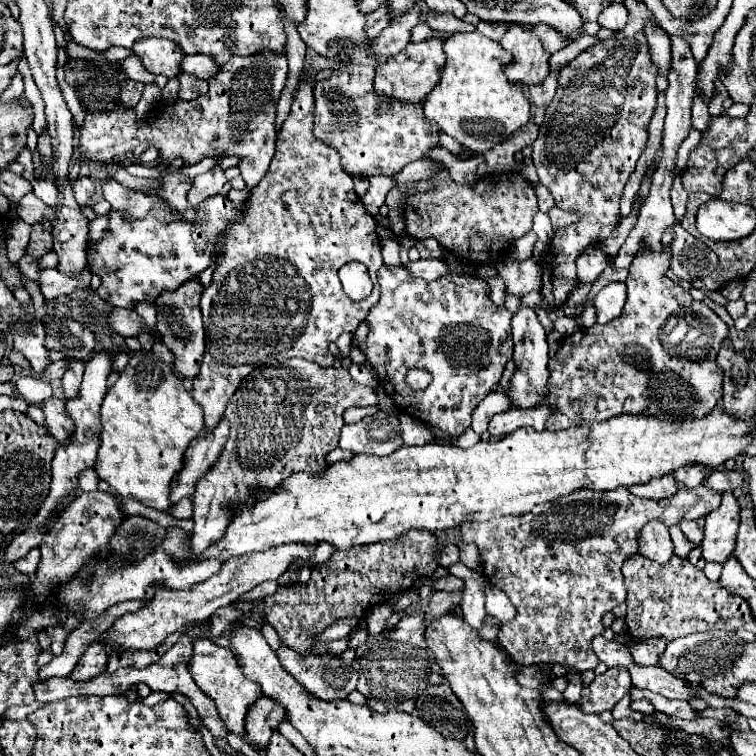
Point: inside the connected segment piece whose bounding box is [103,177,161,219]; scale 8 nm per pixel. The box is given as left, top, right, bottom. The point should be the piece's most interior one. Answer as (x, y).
(130, 203)

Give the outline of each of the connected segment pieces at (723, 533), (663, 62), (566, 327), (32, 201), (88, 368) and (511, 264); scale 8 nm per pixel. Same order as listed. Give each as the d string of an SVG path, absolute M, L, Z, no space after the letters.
M723 493L719 509L705 517L705 537L701 541L701 553L705 561L725 563L735 549L735 533L739 527L739 505L733 493Z
M647 21L647 41L649 41L649 49L651 49L651 57L655 61L655 65L659 65L659 75L667 77L667 67L671 65L671 41L669 35L663 33L663 29L657 27L657 23Z
M563 316L553 322L554 330L561 333L564 337L573 334L576 331L576 329L578 329L578 326L577 328L576 326L576 320L568 316Z
M32 192L21 198L17 204L16 211L17 216L31 226L36 222L41 223L44 215L50 218L52 225L55 222L54 209L44 204L44 202L40 199L36 198Z
M97 353L87 365L85 365L85 375L83 375L83 383L81 383L81 391L79 391L79 397L77 399L71 399L67 401L67 413L73 417L77 429L75 429L75 435L71 437L71 441L67 443L61 443L55 451L55 457L53 457L53 465L51 465L51 471L53 471L53 479L51 479L51 491L49 495L45 497L41 509L39 509L39 523L47 523L49 521L49 509L53 509L59 501L61 495L69 493L69 491L75 491L79 487L79 473L87 467L93 467L95 465L95 457L97 457L97 451L99 451L99 445L101 445L101 439L99 439L99 431L101 431L101 419L99 419L99 409L101 409L101 401L107 393L107 377L111 373L111 361L109 361L109 353Z
M535 257L525 261L505 258L496 265L500 277L503 277L507 289L517 295L525 297L527 293L541 289L541 265Z

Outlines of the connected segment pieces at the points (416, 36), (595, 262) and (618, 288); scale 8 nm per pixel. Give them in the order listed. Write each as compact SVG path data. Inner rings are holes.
M419 23L415 29L411 29L411 43L423 43L423 41L429 41L433 39L435 33L431 31L431 27L427 23Z
M587 247L577 257L577 277L581 283L593 283L607 267L607 255L599 247Z
M609 283L605 285L597 297L595 297L595 311L597 323L609 323L611 319L619 317L619 313L623 311L623 301L625 301L627 293L625 293L625 283Z

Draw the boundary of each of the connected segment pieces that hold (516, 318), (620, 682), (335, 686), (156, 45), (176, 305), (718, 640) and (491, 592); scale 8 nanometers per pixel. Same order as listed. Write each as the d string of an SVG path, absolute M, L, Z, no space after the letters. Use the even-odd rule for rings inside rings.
M519 305L517 313L513 315L511 321L513 327L513 343L515 343L515 353L513 353L513 361L515 361L515 375L511 379L511 389L509 389L509 397L517 407L537 407L543 397L547 395L547 379L549 379L549 371L547 371L547 333L543 329L543 325L537 319L537 313L533 307L527 305Z
M621 667L607 669L603 675L597 675L591 685L591 697L589 701L581 703L585 713L602 713L611 711L615 703L627 694L631 689L631 679L629 673Z
M281 647L277 653L281 665L289 675L293 675L313 697L319 697L323 701L341 701L347 699L351 691L355 691L357 685L357 671L345 663L341 657L329 657L329 655L301 655L289 647Z
M147 39L137 41L133 47L135 55L141 57L143 65L155 73L165 77L175 77L181 71L181 61L185 57L183 49L169 39Z
M195 279L187 281L187 285L183 285L183 289L177 289L175 293L163 293L163 297L155 301L159 337L175 353L177 373L187 379L193 379L199 373L199 365L205 351L205 329L203 329L199 299L201 299L201 283L199 279Z
M705 631L705 633L693 633L675 641L669 641L665 651L659 657L659 667L669 671L673 677L679 677L683 681L701 683L703 677L709 677L711 673L719 673L723 669L729 669L743 653L745 641L731 631Z
M485 581L485 611L487 615L495 617L499 623L505 623L511 617L515 617L515 607L511 605L509 597L503 595L493 585L489 585L489 581Z

